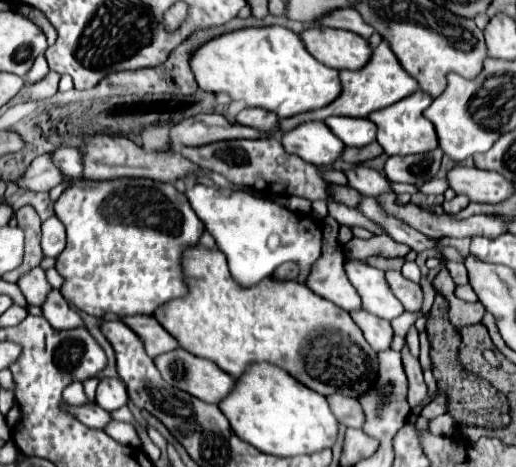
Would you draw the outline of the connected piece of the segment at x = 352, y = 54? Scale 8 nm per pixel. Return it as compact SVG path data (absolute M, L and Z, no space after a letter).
M313 26L299 32L299 38L313 58L335 70L359 70L371 58L367 40L349 30Z

